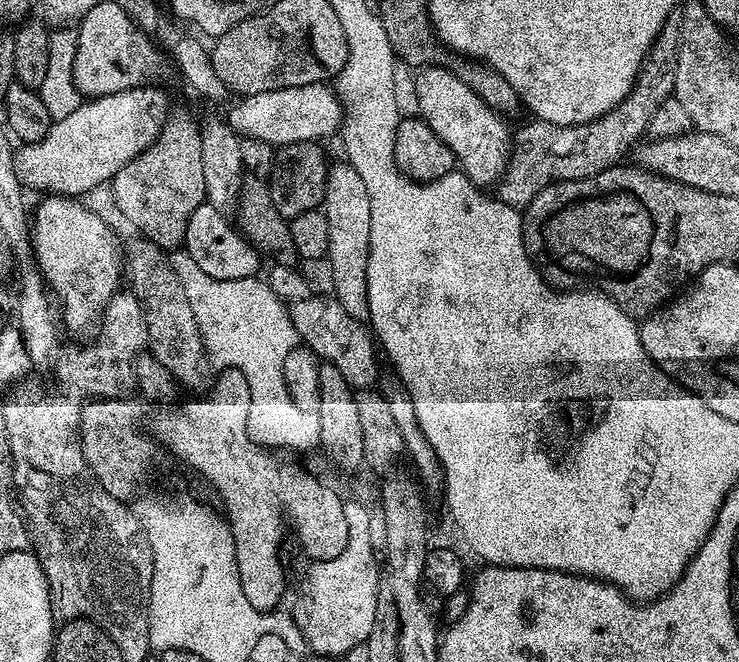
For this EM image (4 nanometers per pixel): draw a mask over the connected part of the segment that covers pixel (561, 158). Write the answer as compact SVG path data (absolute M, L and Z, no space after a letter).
M673 14L668 17L667 22L662 26L662 30L656 36L655 42L650 46L648 56L640 66L640 73L636 78L636 85L632 87L632 93L614 110L610 110L585 124L557 126L547 124L544 120L533 119L532 124L526 125L525 128L520 128L517 132L515 129L514 143L510 148L512 157L510 155L507 157L506 163L499 173L498 183L495 185L495 187L497 186L495 199L501 204L508 204L511 208L523 210L550 183L557 180L585 180L598 175L599 172L605 172L607 168L617 167L623 161L620 159L627 154L628 147L630 147L630 152L633 145L641 139L639 136L648 132L648 127L655 111L658 110L658 106L662 106L662 102L673 99L676 91L679 45L680 17Z

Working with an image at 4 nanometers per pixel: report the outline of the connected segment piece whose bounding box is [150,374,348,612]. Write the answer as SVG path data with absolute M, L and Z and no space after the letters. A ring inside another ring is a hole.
M239 374L221 376L224 377L216 385L211 385L209 396L158 413L150 432L177 456L175 459L181 465L187 465L197 477L206 480L219 496L239 552L246 602L254 610L271 612L279 605L276 603L284 592L284 564L280 561L284 520L296 531L306 551L335 554L346 550L345 501L298 465L279 460L272 453L275 451L258 446L248 430L250 382Z

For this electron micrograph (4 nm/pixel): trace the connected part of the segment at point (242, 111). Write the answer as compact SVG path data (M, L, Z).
M327 83L303 84L301 88L279 88L269 92L252 92L241 102L237 108L232 108L226 117L229 128L241 137L262 138L262 142L273 146L283 146L302 142L303 140L315 140L317 142L327 141L327 136L334 137L341 131L344 121L344 106L339 97Z

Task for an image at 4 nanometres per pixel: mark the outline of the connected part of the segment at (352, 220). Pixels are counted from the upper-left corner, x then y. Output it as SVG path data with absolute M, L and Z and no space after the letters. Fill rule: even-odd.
M347 162L333 163L328 169L322 211L330 226L330 246L326 265L332 271L331 295L350 314L367 321L370 316L370 285L366 266L370 258L370 197L358 170Z

